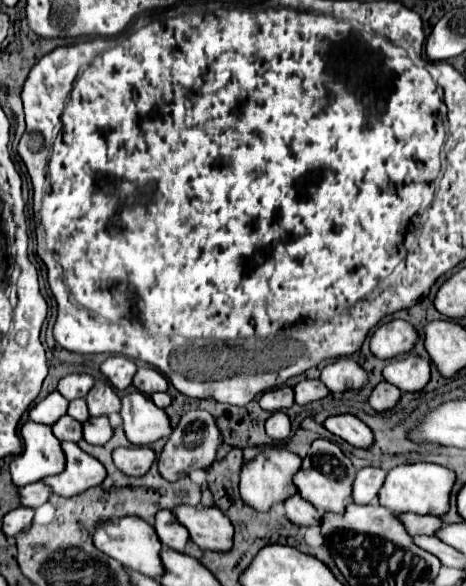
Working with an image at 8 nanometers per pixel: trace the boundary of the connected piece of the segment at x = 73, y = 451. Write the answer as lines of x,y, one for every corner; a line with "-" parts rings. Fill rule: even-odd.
63,442
61,444
65,456
67,456
67,468
65,472
57,476
49,476
43,482
51,486
51,490
59,496
77,496
93,486
99,486
105,480
105,468
83,452
77,444
73,442

